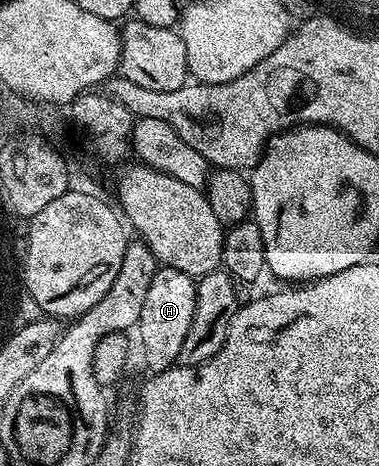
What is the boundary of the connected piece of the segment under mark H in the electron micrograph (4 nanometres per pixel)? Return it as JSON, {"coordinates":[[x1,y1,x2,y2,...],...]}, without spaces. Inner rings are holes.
{"coordinates":[[160,266,153,274,153,283,149,286,149,294,137,325,148,373,164,372,179,364,181,345,185,342,185,334,189,334,189,325,193,323,193,310,197,302,196,283,196,277,181,274,181,270,172,268]]}

